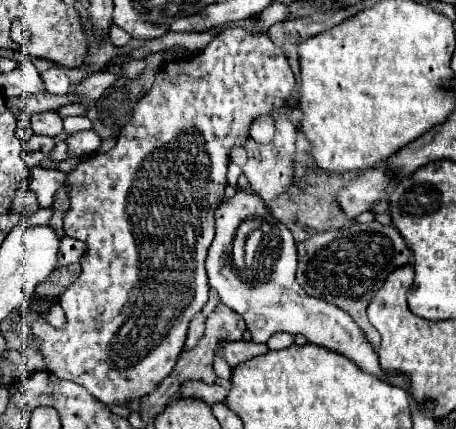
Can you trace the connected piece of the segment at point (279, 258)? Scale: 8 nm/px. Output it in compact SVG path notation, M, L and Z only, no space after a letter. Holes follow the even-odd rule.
M236 191L232 199L220 203L214 215L214 223L216 223L216 237L210 245L206 259L208 285L212 291L218 293L220 301L226 307L236 311L244 319L246 329L250 331L254 343L266 343L268 337L280 331L292 335L304 335L310 343L338 351L348 359L356 361L360 369L364 369L366 373L372 373L408 391L406 377L388 375L382 371L376 351L364 339L356 323L352 323L352 317L346 311L340 311L330 303L324 303L322 299L312 299L298 285L294 277L298 263L296 241L288 227L284 227L282 223L278 223L278 219L272 219L272 215L268 215L268 209L264 207L264 201L258 195L252 195L248 191ZM244 221L252 221L254 231L244 241L244 265L240 265L240 261L234 261L232 249L240 225Z

